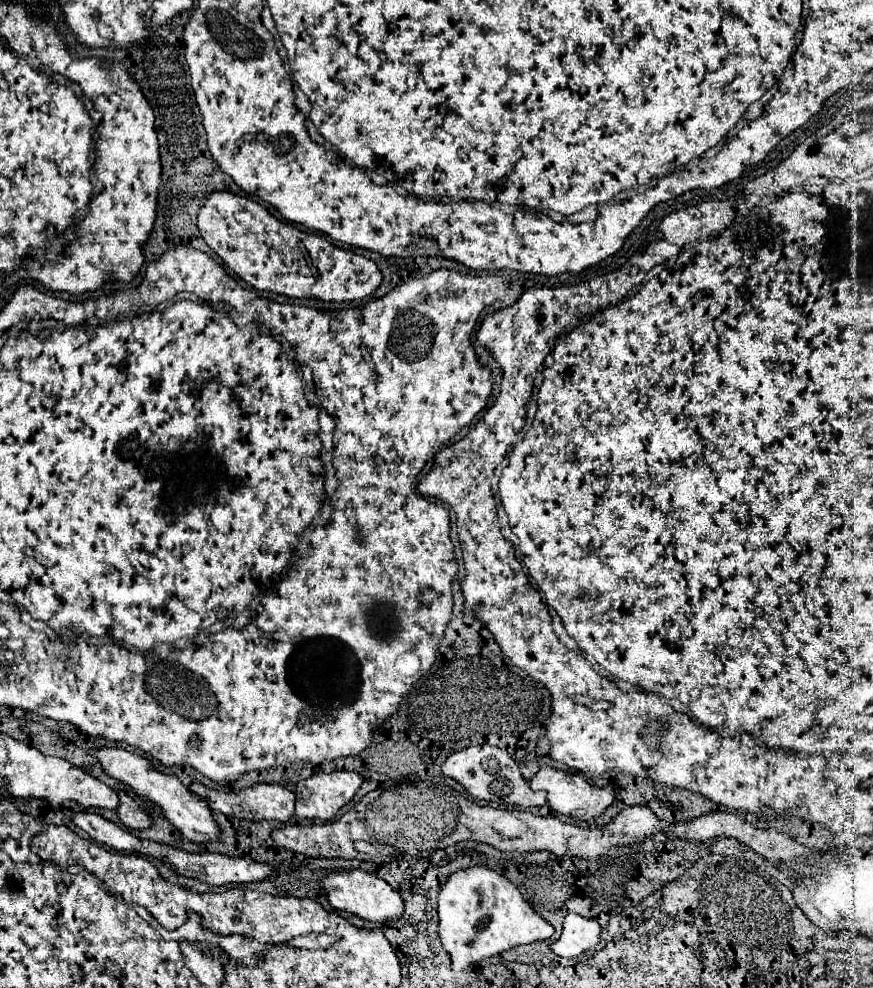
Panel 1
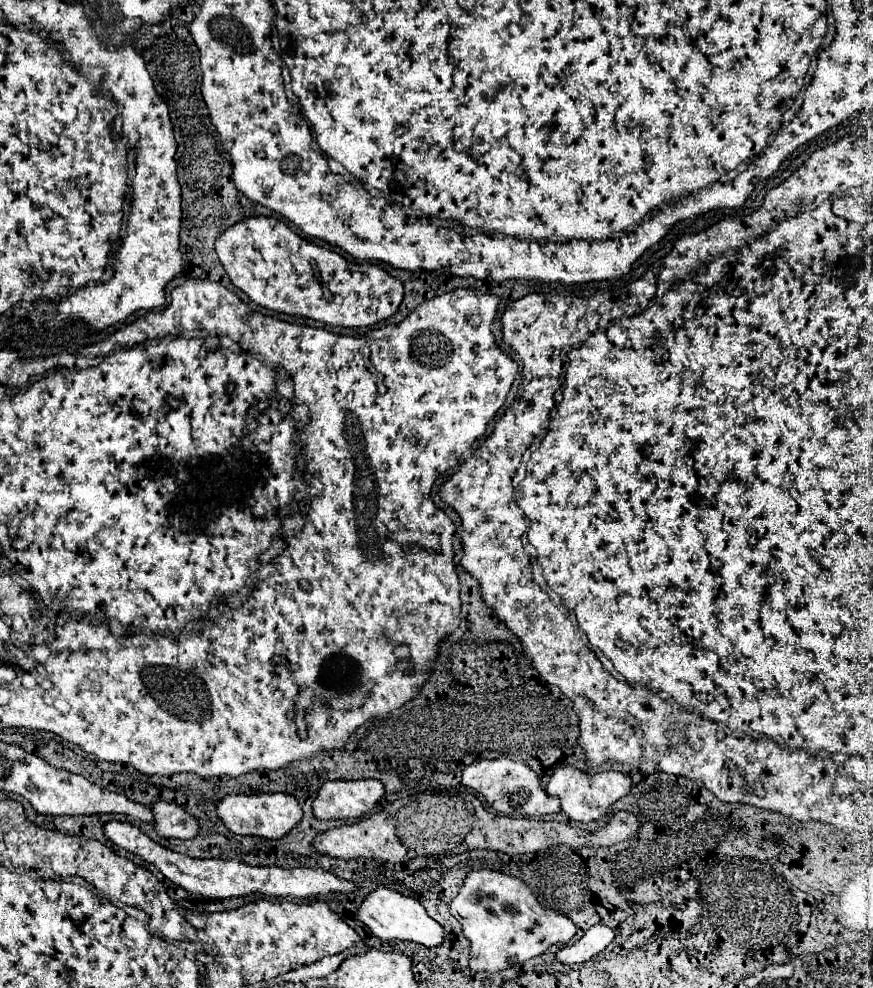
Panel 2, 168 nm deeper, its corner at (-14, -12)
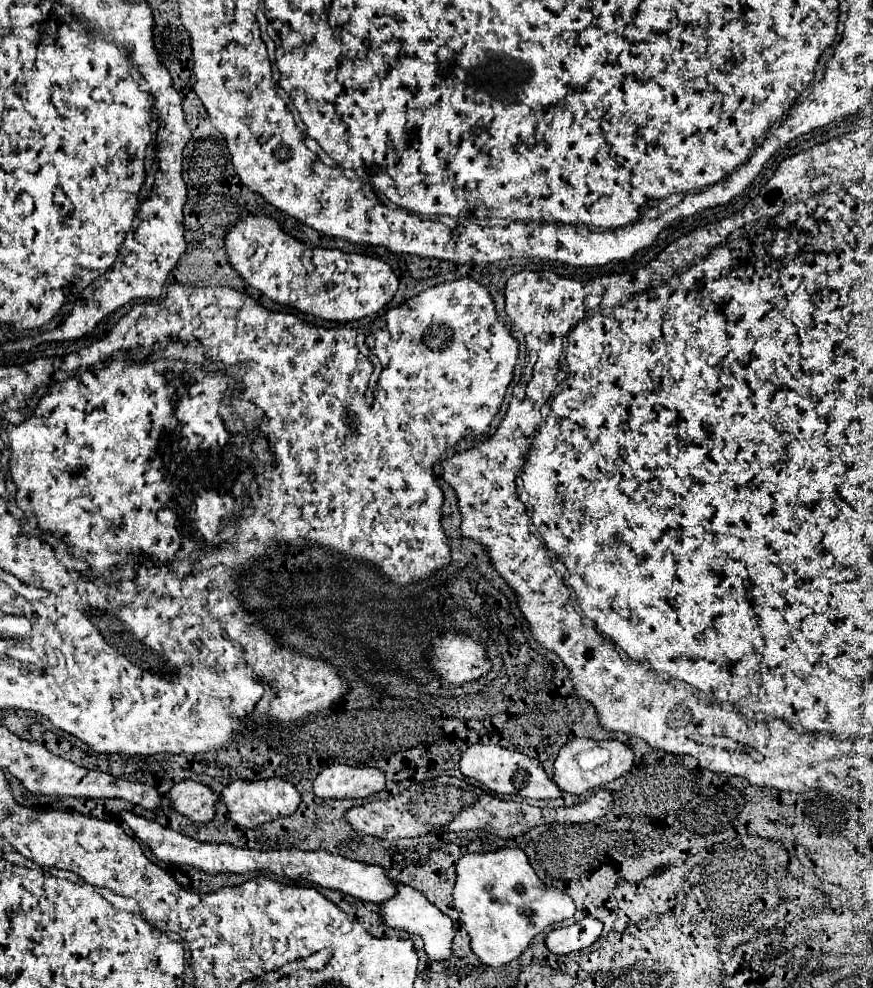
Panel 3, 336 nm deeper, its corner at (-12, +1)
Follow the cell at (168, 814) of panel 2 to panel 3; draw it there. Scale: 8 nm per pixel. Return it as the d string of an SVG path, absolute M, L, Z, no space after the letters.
M181 781L173 785L169 799L175 811L195 823L209 823L215 815L215 803L219 801L209 787L195 781Z

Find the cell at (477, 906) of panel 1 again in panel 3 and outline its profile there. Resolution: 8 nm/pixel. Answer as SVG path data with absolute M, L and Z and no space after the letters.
M507 847L495 853L469 853L459 859L453 905L471 937L473 953L493 967L511 963L535 935L575 915L573 899L559 889L547 889L529 865L527 855L521 849Z

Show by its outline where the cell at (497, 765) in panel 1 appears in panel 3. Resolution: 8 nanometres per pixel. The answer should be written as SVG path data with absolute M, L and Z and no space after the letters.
M471 745L459 761L459 769L465 777L477 779L481 785L485 785L489 791L497 795L517 795L523 799L555 799L561 795L557 785L545 775L541 763L537 759L531 759L519 751L503 749L499 745Z

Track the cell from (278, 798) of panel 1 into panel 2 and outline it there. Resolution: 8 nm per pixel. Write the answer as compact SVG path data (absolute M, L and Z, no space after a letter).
M281 792L267 794L231 794L217 804L217 816L223 820L227 830L243 836L261 836L261 838L283 838L303 816L303 810L295 796Z

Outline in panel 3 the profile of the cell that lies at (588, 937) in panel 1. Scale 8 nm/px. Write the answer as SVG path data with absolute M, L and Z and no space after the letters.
M585 917L569 927L557 927L553 929L545 943L549 947L549 951L553 953L571 953L571 951L579 951L585 947L591 947L597 937L603 931L603 923L595 917Z

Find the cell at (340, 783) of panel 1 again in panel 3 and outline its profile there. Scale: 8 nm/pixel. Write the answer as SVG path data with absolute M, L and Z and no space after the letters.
M331 765L313 781L313 791L321 799L361 799L379 793L385 787L385 775L373 767Z

